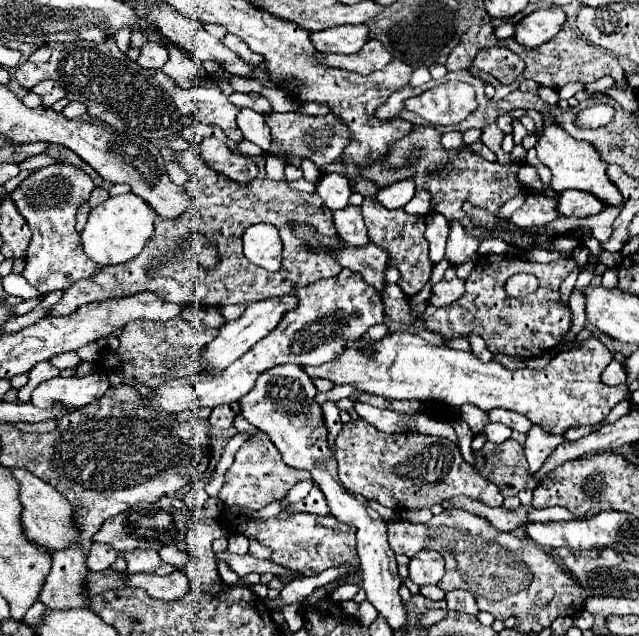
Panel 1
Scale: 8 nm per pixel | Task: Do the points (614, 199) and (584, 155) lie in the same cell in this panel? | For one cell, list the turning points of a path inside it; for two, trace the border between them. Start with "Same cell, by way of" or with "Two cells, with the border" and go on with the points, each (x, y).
Same cell, by way of (593, 180)

